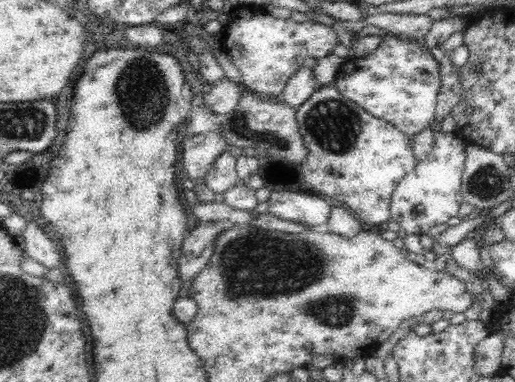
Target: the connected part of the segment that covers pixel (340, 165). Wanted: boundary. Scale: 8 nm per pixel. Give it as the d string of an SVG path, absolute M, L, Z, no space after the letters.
M333 84L314 91L296 118L308 151L302 173L314 193L324 195L333 206L346 208L368 227L388 222L392 193L417 165L411 138L343 97Z

